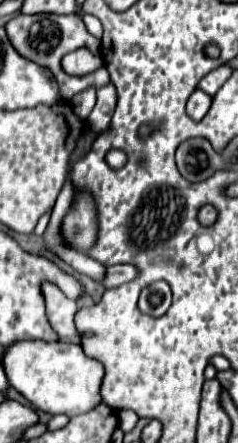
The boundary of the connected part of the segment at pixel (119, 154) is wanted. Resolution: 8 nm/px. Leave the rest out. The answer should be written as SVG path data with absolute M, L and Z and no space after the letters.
M114 149L107 153L106 161L108 165L113 169L119 169L126 163L127 156L125 155L125 153L123 153L123 151Z

